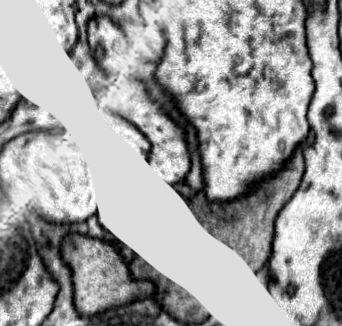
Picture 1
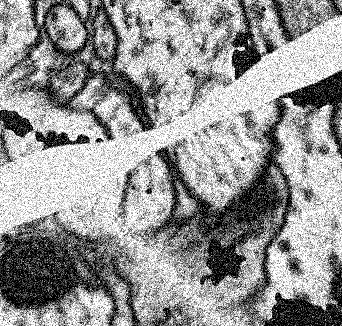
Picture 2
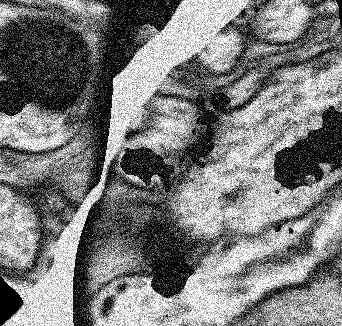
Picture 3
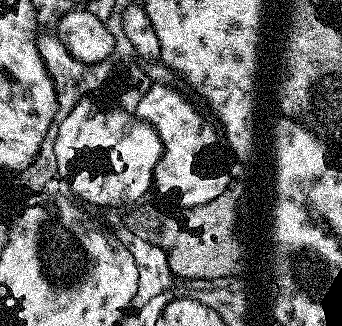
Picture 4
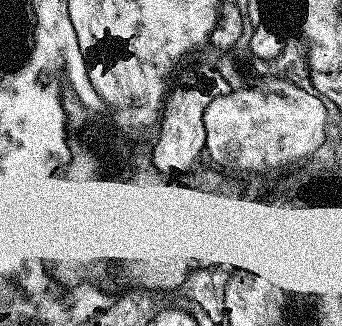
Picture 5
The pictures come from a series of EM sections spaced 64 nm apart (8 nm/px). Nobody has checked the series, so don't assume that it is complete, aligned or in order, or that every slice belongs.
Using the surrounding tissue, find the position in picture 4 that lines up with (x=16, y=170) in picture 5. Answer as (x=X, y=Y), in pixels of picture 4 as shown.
(x=283, y=222)

